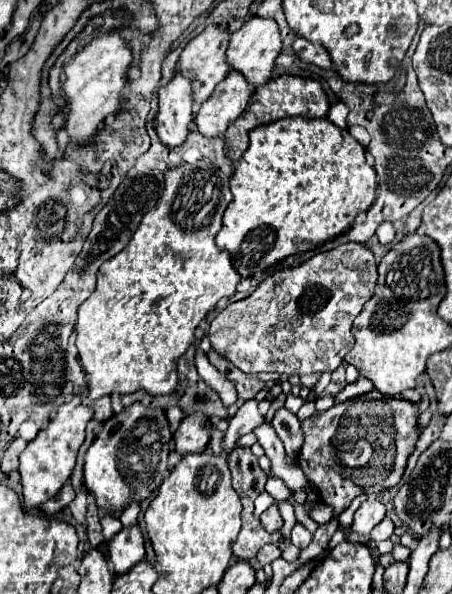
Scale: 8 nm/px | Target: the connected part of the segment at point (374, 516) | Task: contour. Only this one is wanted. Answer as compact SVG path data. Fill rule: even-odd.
M368 498L354 514L354 524L352 530L358 534L370 534L376 524L380 524L386 516L386 506L384 502L376 498Z

